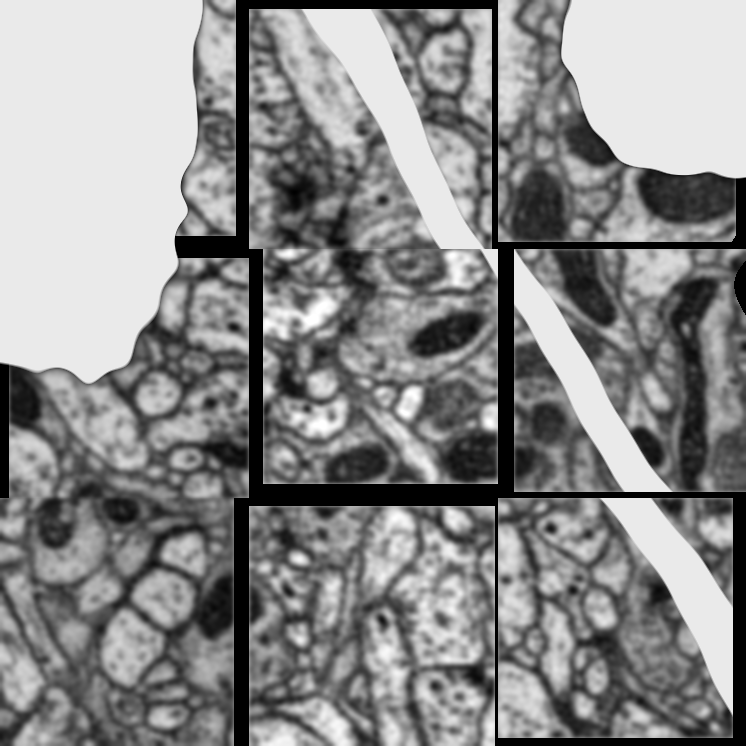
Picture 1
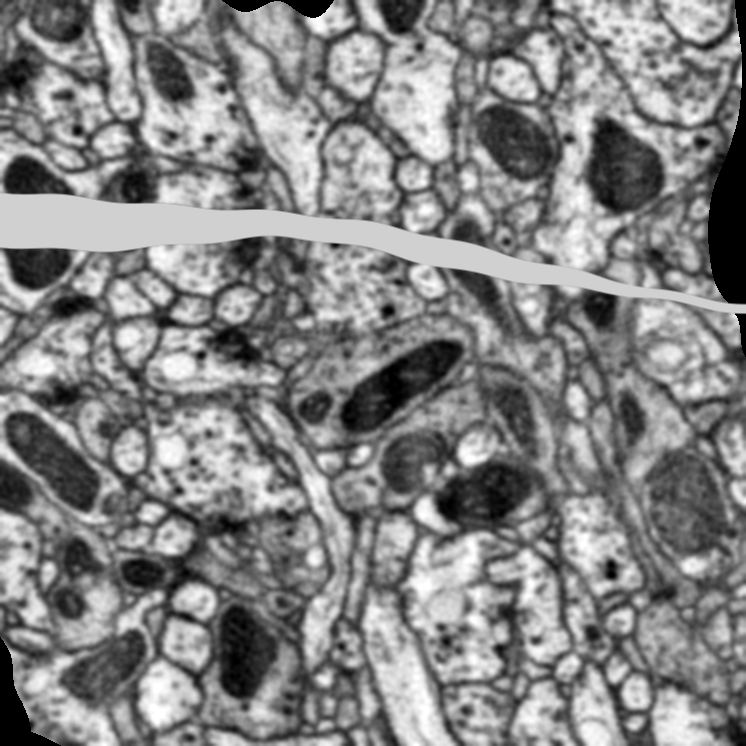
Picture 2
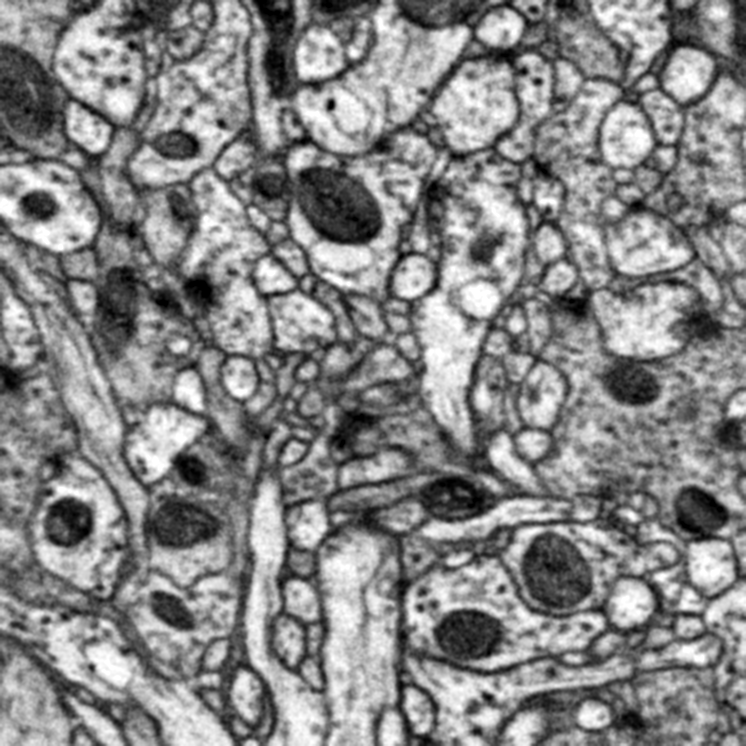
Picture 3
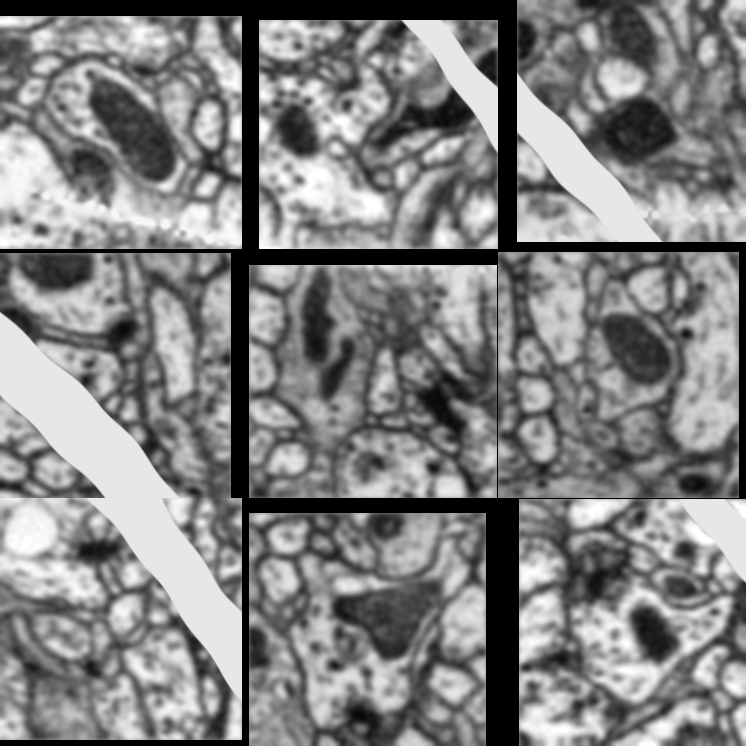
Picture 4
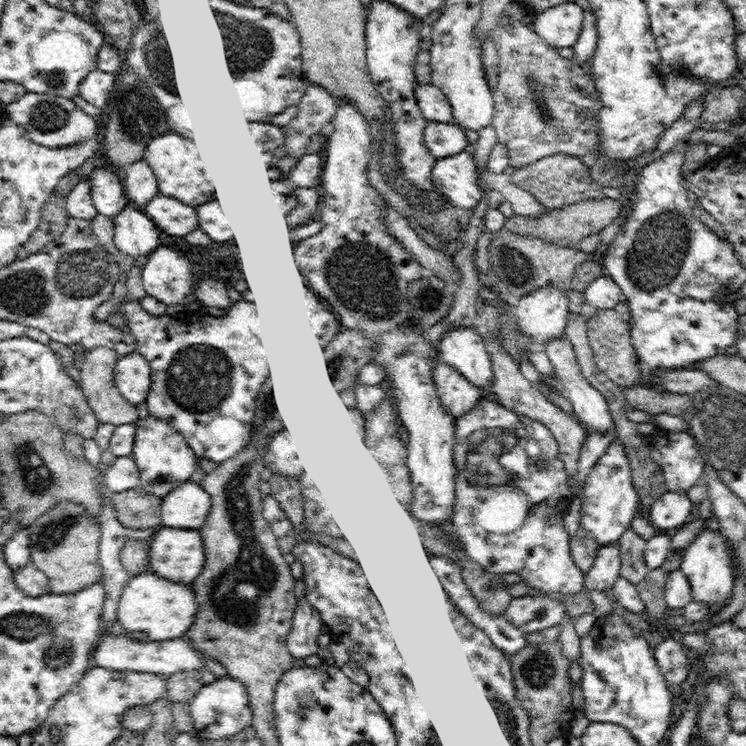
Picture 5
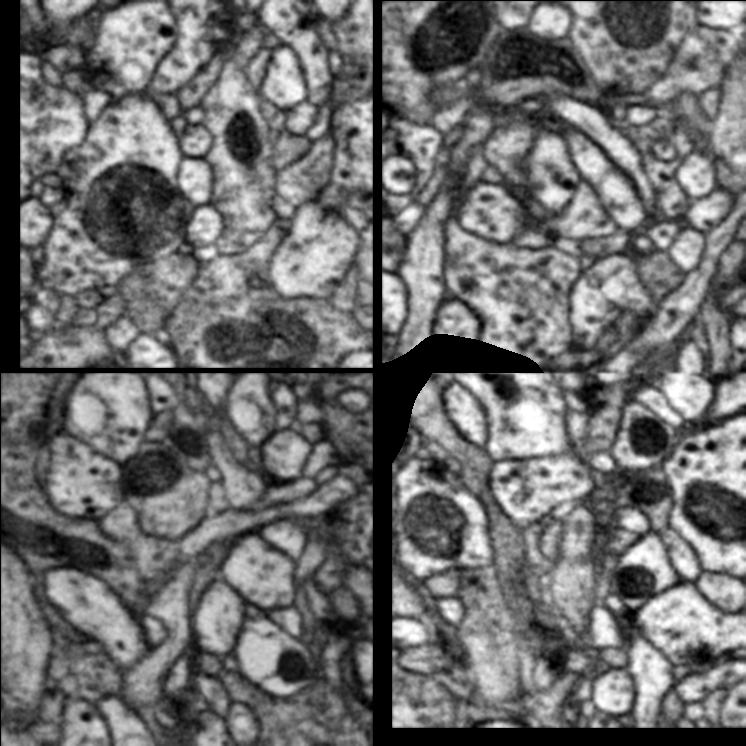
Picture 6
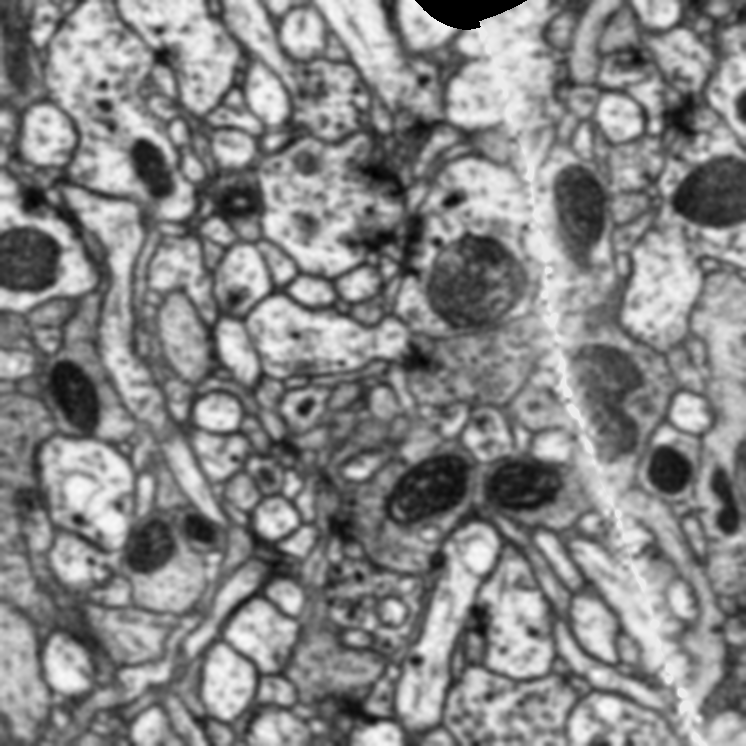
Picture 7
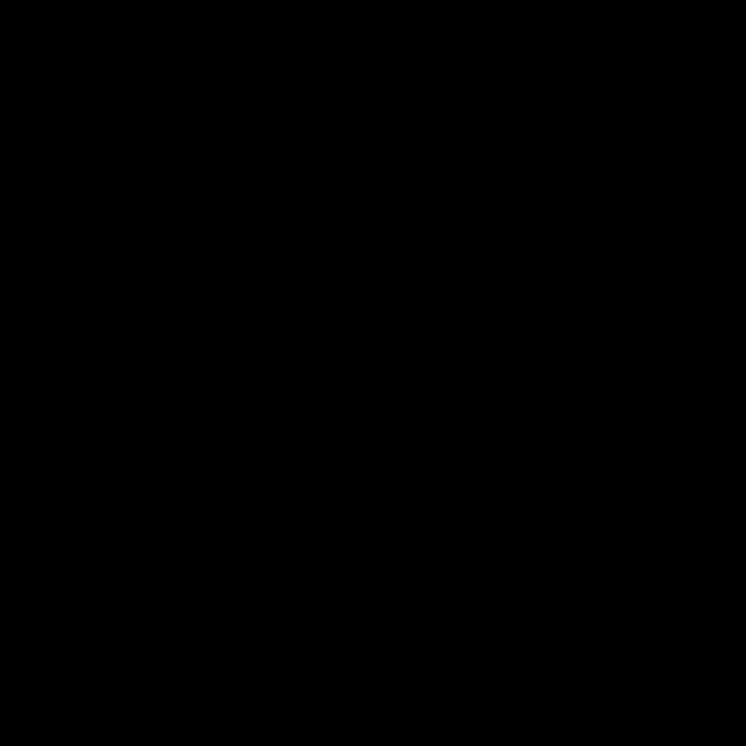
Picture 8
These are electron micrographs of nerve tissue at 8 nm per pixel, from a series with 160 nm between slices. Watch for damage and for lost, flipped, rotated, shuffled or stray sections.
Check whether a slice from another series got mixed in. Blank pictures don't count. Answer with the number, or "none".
none

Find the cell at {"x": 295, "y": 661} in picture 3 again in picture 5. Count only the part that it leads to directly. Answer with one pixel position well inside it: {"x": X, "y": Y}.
{"x": 177, "y": 554}

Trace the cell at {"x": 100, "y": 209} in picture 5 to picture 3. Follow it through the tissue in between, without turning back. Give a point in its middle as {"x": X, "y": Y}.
{"x": 271, "y": 276}

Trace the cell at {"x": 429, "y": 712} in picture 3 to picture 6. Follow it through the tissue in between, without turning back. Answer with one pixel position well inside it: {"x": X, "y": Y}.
{"x": 386, "y": 298}

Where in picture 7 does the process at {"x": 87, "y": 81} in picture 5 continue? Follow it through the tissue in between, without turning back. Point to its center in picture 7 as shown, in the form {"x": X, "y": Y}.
{"x": 233, "y": 150}

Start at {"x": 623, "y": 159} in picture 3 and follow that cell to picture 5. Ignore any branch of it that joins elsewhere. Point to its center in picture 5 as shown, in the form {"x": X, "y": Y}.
{"x": 560, "y": 26}

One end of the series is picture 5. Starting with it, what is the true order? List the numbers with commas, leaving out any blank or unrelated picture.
5, 4, 2, 1, 7, 6, 3

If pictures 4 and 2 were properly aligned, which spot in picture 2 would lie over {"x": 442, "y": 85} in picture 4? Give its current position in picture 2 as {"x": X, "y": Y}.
{"x": 338, "y": 396}

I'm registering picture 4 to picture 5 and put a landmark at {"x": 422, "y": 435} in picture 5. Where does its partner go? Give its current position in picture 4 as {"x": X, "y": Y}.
{"x": 443, "y": 236}

